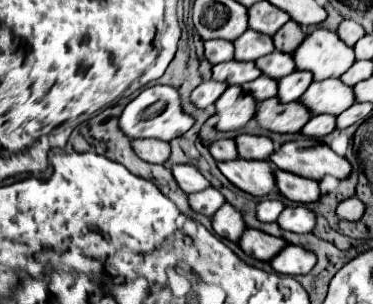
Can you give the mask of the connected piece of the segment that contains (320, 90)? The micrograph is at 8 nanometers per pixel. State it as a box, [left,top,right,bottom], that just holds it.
[299,79,355,115]

